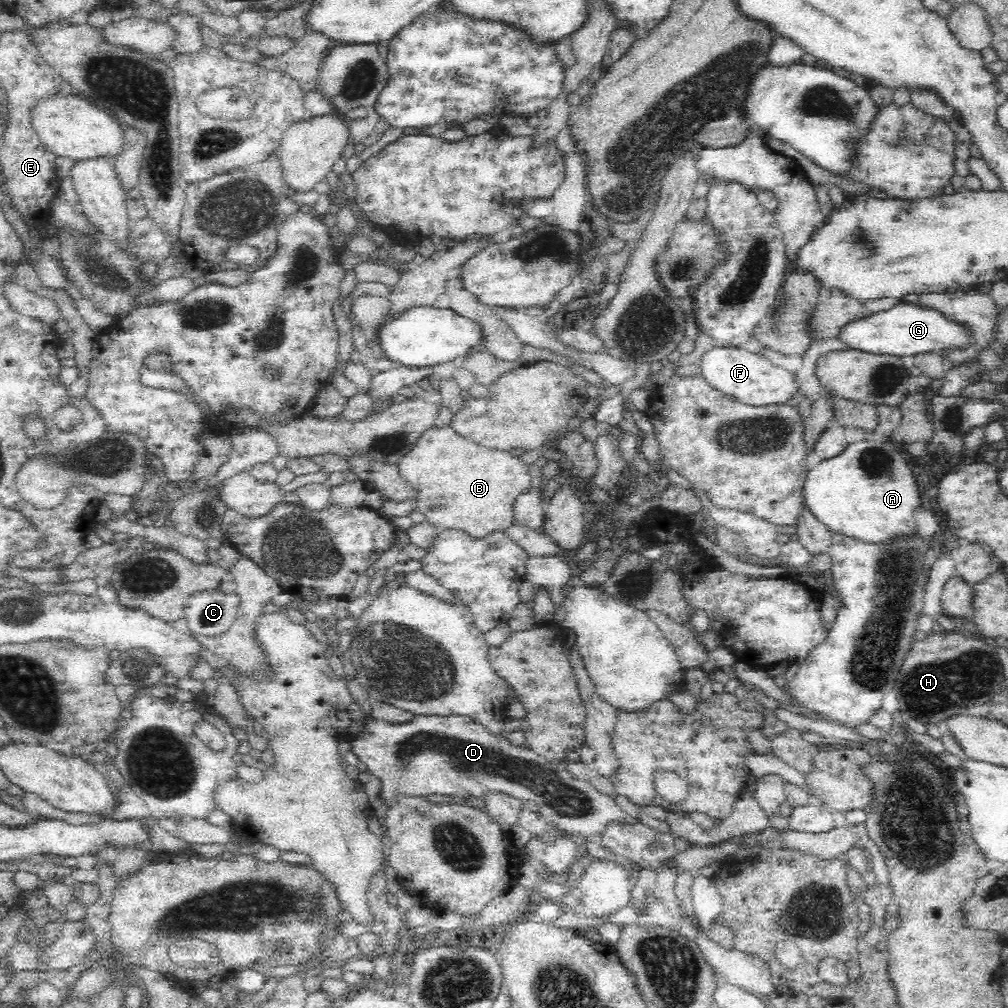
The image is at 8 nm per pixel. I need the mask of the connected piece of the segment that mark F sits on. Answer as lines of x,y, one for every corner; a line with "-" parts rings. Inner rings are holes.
714,347
701,358
701,373
714,389
732,395
752,406
784,404
798,395
796,371
788,370
769,360
765,355
748,351
745,347

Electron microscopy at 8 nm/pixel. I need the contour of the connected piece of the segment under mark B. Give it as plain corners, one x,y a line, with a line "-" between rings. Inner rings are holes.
450,425
432,426
398,464
400,475
414,488
417,511
437,530
466,531
480,539
515,524
514,504
536,484
520,457
490,450
460,436

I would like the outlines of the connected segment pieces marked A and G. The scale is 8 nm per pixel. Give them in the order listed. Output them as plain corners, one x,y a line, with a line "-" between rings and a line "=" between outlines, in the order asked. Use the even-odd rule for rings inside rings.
862,440
859,442
850,443
836,458
830,458
830,460
814,461
813,465
809,469
805,482
803,484
803,499
805,506
810,510
825,526
836,534
843,534
853,540
862,542
864,544
887,544
894,539
908,539
910,536
918,533
918,526
915,522
915,514
920,508
920,490
918,490
918,484
916,484
916,478
912,474
912,468
908,466
907,456
899,450
899,444
897,441
885,441
885,440
=
900,301
886,310
850,319
839,328
837,336
848,348
854,350
901,357
961,347
967,341
967,330
950,322
937,310

